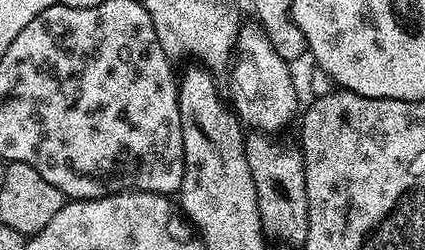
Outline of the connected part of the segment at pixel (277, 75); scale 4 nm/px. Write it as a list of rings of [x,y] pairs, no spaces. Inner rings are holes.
[[[242,25],[237,32],[237,44],[235,53],[231,59],[231,69],[228,71],[229,77],[229,94],[227,90],[227,98],[231,103],[236,115],[241,119],[242,123],[250,131],[253,132],[281,132],[289,121],[296,119],[299,114],[299,106],[297,110],[297,86],[293,83],[293,74],[290,63],[283,60],[283,56],[279,56],[279,52],[275,52],[275,48],[271,48],[271,40],[261,29],[260,25],[253,26]]]

